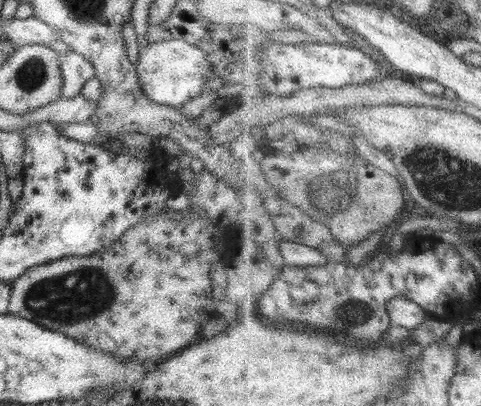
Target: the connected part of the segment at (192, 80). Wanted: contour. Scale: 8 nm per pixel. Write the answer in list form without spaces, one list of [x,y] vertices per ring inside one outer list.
[[[182,39],[156,41],[139,47],[135,71],[139,76],[138,85],[150,101],[177,109],[200,96],[204,85],[215,85],[216,77],[216,72],[211,69],[205,52]]]

